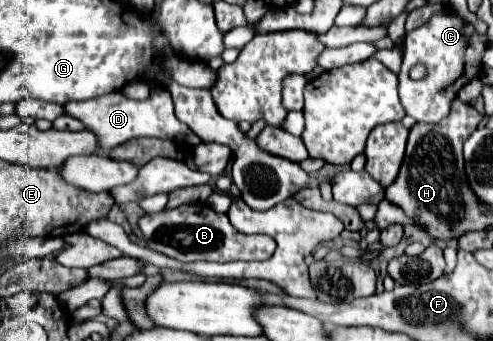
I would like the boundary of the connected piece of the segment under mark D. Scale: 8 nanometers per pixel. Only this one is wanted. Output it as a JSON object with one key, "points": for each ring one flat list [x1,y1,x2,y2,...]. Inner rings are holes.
{"points":[[118,91,118,93,108,93,100,99,66,103,64,109,68,115,80,119,86,125,86,129,98,135,100,147,104,151,108,151,110,147,118,147,120,143,126,143,130,139,138,139,138,137,156,137,156,139,168,139,174,143,182,141,182,123,174,115,170,93,152,91,148,99,134,101,134,99,126,99]]}

